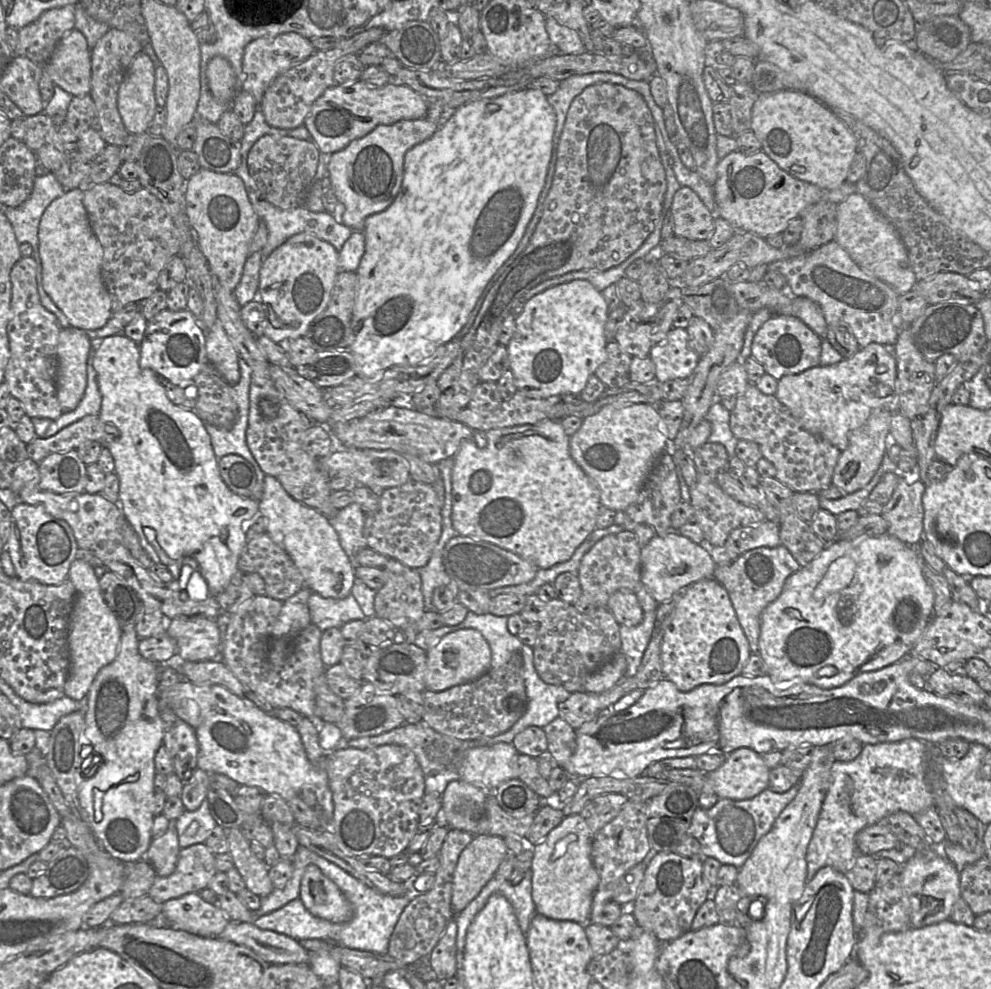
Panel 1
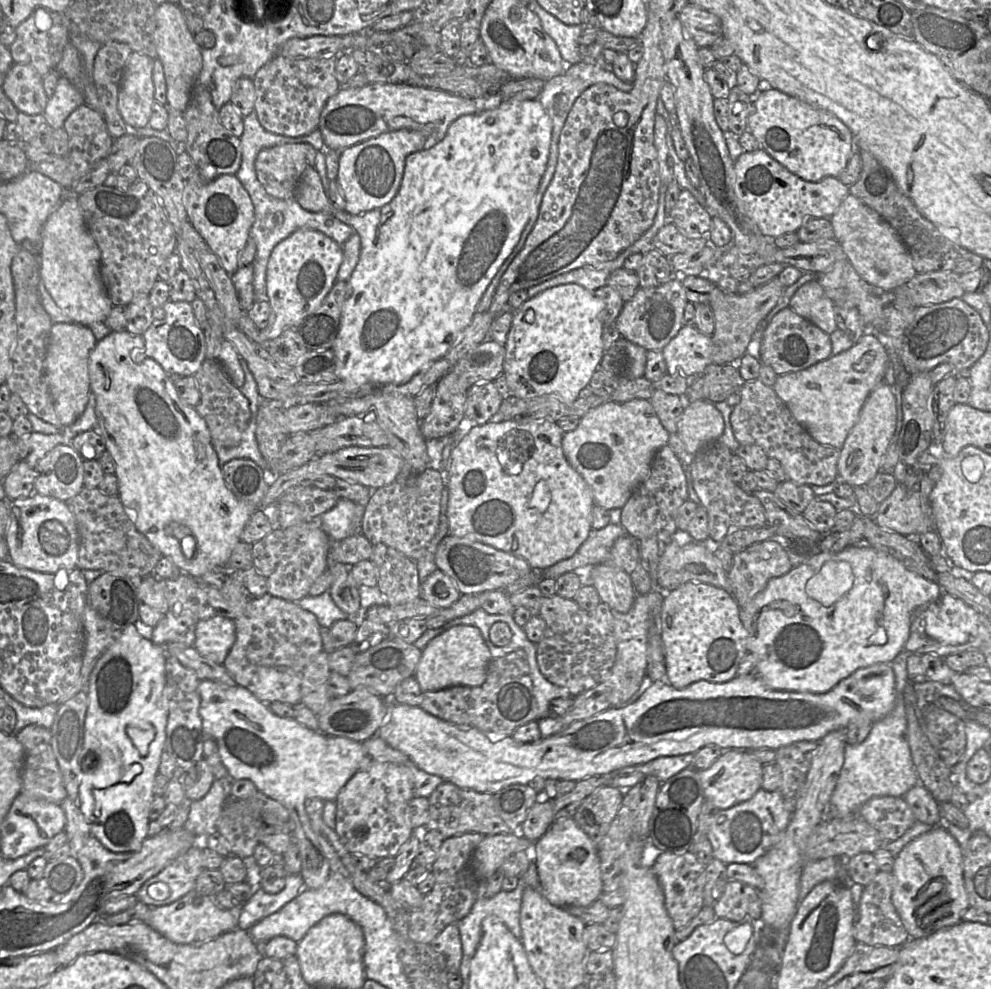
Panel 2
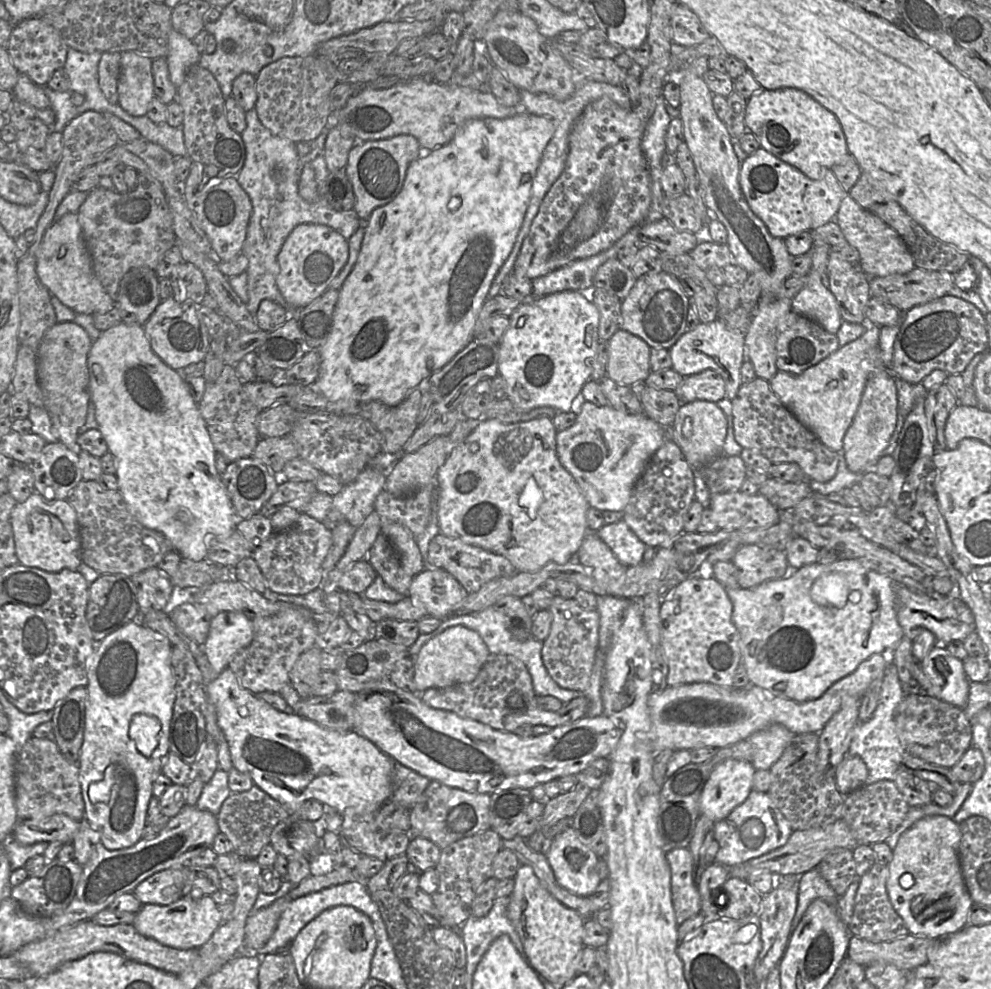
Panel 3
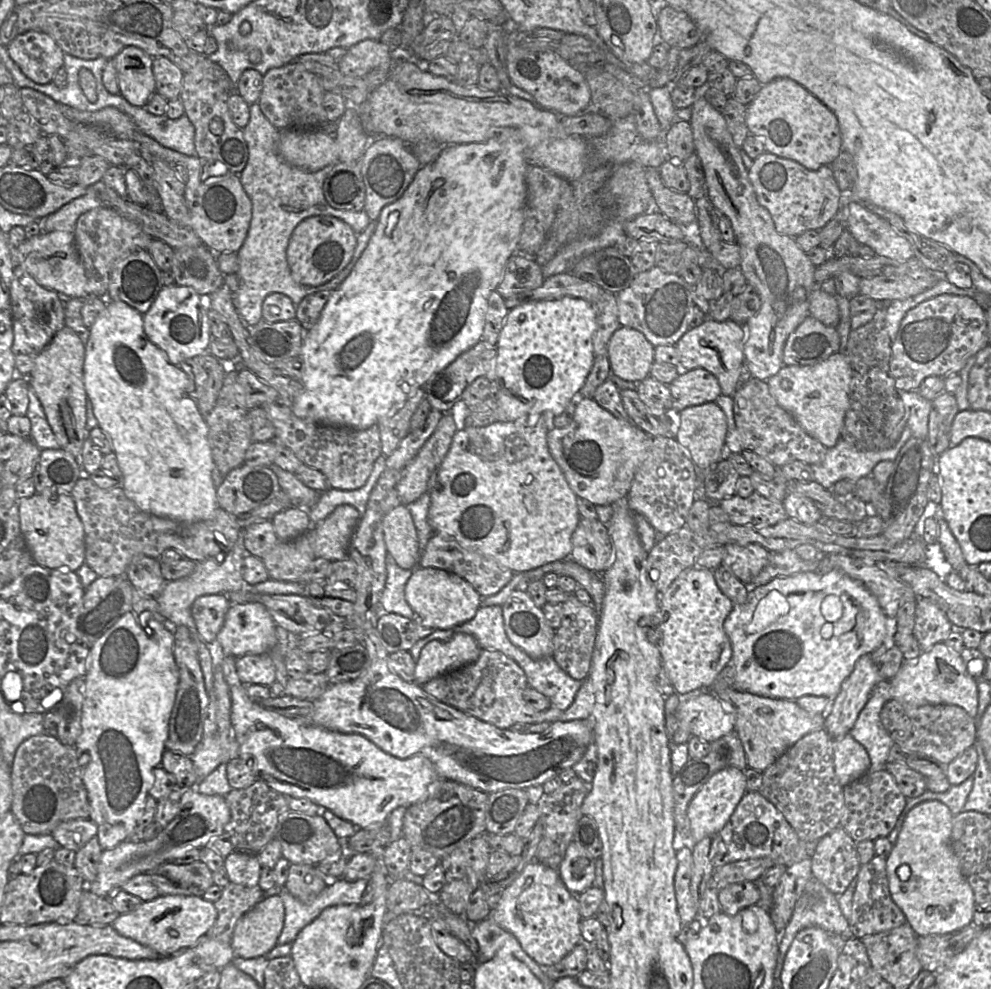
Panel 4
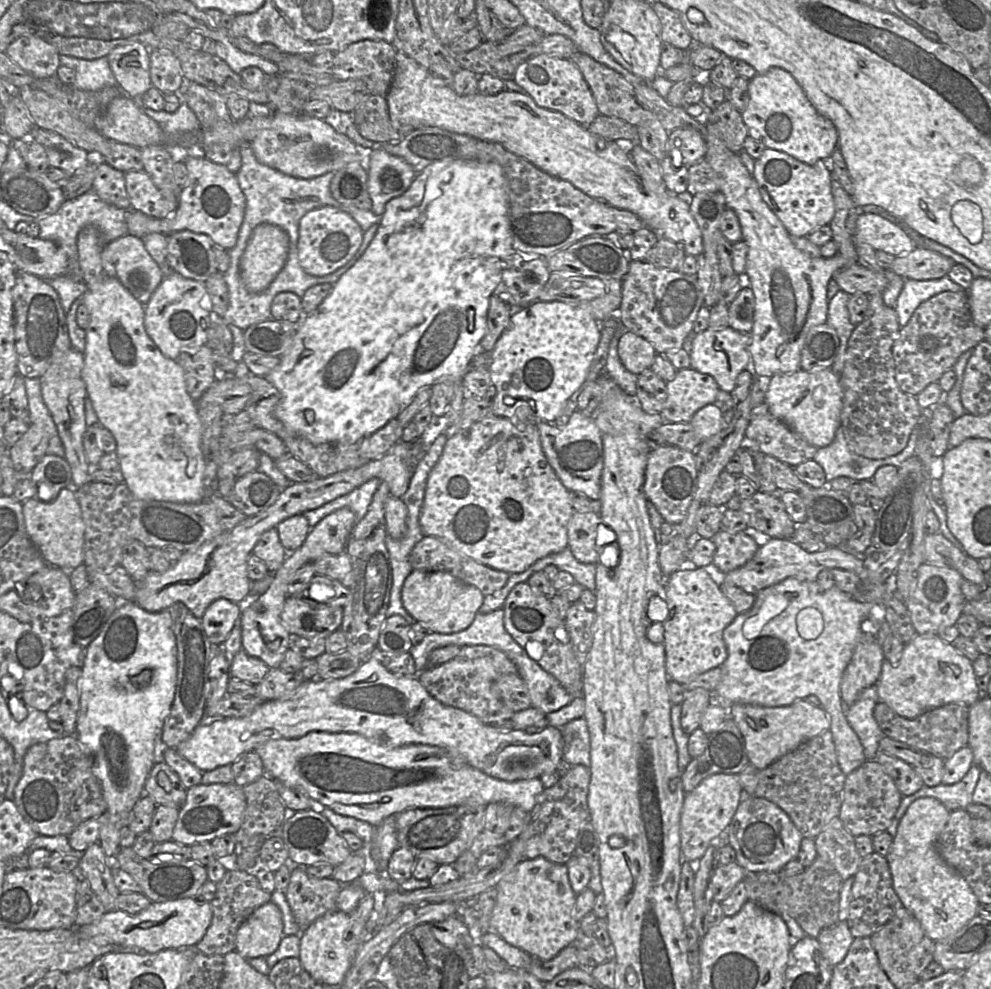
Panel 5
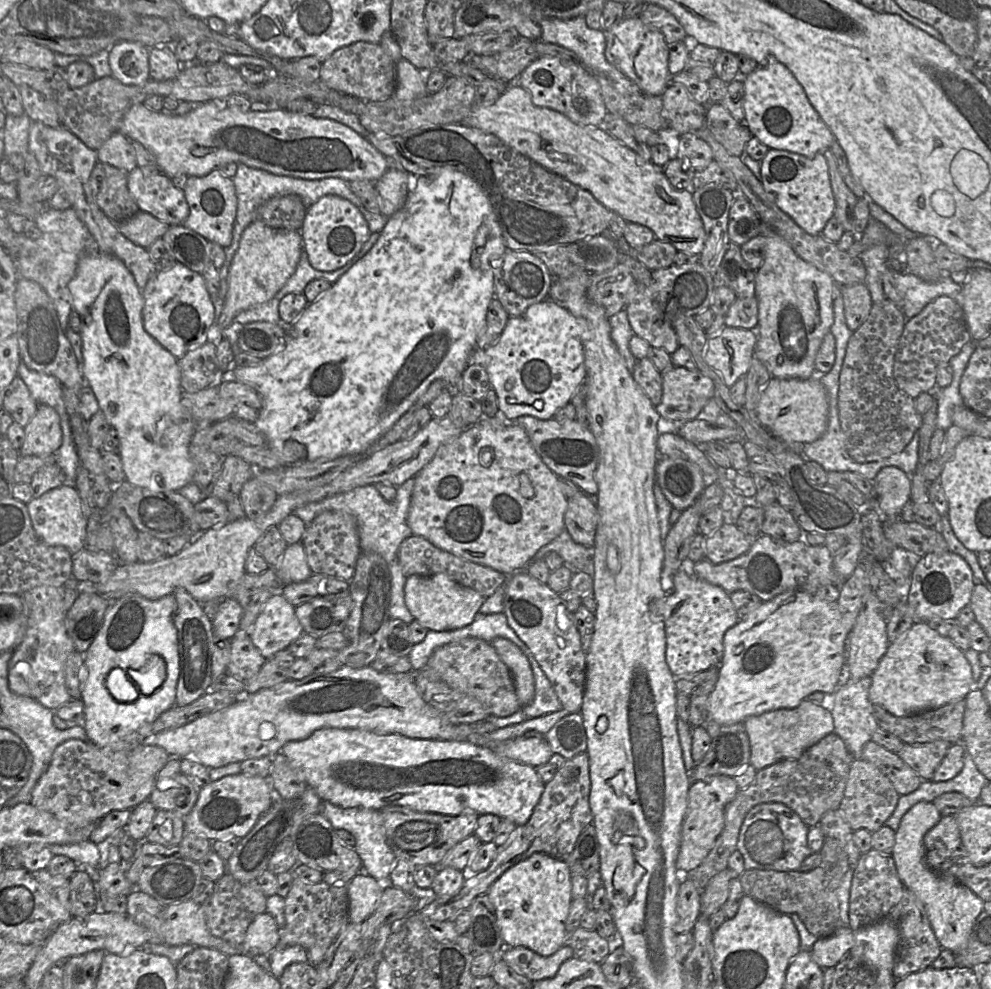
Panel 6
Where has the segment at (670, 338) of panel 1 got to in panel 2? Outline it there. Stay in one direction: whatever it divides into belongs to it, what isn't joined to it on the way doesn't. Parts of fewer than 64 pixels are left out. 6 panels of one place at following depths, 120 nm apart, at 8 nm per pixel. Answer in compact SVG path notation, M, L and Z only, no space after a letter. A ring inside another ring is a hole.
M683 326L662 349L668 375L700 376L712 362L713 341L695 327Z

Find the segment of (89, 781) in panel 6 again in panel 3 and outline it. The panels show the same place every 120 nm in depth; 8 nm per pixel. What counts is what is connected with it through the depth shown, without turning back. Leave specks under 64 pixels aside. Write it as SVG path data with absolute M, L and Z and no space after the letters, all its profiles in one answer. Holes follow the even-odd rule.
M31 737L17 749L15 805L18 820L65 814L76 821L85 819L85 805L79 781L79 765L69 762L56 742Z

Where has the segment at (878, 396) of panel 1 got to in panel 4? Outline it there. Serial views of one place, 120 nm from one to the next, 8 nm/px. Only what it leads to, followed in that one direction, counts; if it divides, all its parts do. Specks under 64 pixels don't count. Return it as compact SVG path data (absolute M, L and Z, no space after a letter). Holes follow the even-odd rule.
M837 352L826 360L808 366L784 366L767 380L770 394L804 429L827 449L834 447L842 434L850 405L852 369L845 353Z

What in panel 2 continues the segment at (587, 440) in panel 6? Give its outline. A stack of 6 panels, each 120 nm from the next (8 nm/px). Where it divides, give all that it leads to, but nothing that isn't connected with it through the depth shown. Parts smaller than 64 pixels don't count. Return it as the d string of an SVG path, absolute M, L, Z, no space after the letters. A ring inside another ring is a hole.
M636 399L625 403L607 401L587 412L574 431L564 433L562 447L571 466L591 488L595 506L614 510L623 509L636 489L648 478L656 453L668 445L669 437L650 400Z

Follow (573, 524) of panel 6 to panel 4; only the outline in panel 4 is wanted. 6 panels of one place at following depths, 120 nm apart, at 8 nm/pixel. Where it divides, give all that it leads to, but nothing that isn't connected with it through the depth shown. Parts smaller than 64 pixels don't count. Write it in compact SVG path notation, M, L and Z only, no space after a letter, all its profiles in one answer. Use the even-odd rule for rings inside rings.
M581 519L573 536L571 558L589 571L604 573L616 561L608 529L599 519Z

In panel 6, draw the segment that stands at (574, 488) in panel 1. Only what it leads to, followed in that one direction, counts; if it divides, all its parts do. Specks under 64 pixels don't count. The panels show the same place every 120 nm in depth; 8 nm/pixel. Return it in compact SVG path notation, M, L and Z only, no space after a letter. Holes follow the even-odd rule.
M501 415L482 416L474 425L464 429L458 436L441 445L433 459L414 478L415 484L407 517L413 535L424 537L442 550L467 561L492 568L505 575L512 575L523 569L539 549L553 541L565 529L564 517L568 507L568 499L562 493L558 476L543 462L525 429L511 420L506 420ZM521 473L527 475L534 489L531 498L521 494L519 482Z

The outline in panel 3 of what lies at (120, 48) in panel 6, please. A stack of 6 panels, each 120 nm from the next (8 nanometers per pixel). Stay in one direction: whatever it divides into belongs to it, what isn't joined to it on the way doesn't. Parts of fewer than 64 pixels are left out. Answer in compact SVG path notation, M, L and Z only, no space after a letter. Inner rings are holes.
M134 51L121 53L118 104L132 116L144 116L154 94L152 60Z

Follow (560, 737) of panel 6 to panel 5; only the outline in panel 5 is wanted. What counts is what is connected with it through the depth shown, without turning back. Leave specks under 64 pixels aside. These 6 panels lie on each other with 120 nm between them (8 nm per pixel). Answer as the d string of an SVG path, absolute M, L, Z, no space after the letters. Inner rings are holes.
M577 718L559 728L563 739L563 760L571 766L590 766L590 734L586 720Z

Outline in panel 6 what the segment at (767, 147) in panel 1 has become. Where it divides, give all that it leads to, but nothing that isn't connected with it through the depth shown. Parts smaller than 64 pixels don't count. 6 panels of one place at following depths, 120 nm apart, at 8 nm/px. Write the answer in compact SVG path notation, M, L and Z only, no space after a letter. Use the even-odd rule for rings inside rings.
M770 57L767 63L739 77L744 82L745 122L751 133L763 144L770 149L787 150L809 158L830 149L834 134L786 65Z

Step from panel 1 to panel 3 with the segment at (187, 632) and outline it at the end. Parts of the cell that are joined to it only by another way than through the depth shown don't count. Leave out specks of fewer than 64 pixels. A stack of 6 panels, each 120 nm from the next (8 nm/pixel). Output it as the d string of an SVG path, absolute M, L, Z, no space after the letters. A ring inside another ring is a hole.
M223 611L213 616L202 648L215 677L239 651L248 647L252 640L252 620L243 613Z

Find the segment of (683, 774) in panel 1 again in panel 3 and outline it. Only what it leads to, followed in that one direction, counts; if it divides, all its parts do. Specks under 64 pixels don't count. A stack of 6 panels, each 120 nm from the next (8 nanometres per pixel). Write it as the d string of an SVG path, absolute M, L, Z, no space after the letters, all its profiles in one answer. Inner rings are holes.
M727 759L712 770L699 799L700 815L717 822L742 804L752 790L756 769L744 760Z

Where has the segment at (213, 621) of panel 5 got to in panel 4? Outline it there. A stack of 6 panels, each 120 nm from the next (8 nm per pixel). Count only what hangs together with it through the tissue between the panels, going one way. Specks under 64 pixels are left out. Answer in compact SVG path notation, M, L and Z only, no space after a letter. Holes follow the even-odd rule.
M222 594L205 595L195 600L191 613L200 638L211 644L220 632L226 613L232 605Z

